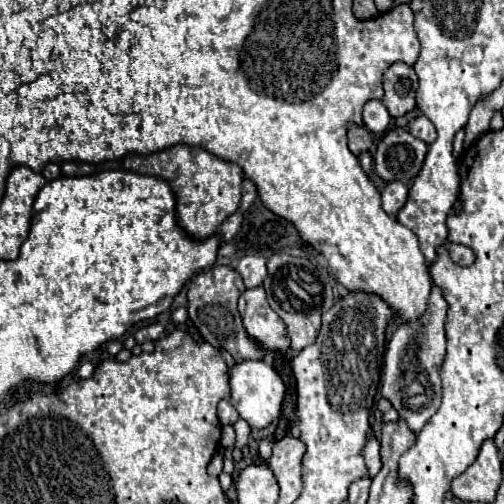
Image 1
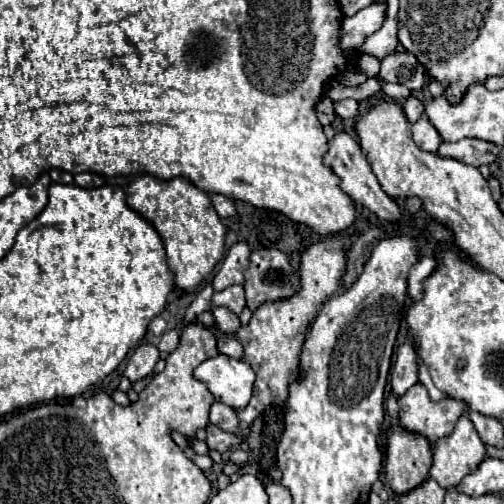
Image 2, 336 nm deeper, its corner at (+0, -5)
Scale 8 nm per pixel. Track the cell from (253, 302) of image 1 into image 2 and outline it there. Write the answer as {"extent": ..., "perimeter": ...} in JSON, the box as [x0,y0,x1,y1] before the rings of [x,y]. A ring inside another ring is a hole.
{"extent":[213,286,245,314],"perimeter":[[[229,286],[223,292],[213,294],[213,304],[215,306],[227,306],[235,314],[241,314],[245,308],[245,290],[243,286]]]}

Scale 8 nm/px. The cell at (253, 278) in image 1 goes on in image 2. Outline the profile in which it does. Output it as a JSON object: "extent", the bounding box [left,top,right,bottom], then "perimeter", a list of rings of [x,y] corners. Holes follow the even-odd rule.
{"extent":[213,242,251,292],"perimeter":[[[237,242],[231,246],[227,258],[223,260],[219,272],[213,278],[213,288],[215,292],[221,292],[233,284],[245,284],[245,276],[243,272],[249,268],[251,260],[249,260],[249,246],[245,242]]]}

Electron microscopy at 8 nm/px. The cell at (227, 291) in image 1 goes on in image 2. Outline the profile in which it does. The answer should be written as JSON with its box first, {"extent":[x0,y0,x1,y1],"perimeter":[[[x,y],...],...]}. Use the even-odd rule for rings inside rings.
{"extent":[211,306,239,336],"perimeter":[[[213,306],[211,308],[211,314],[215,318],[215,330],[219,334],[225,334],[225,336],[233,336],[237,330],[239,330],[239,318],[233,310],[225,308],[225,306]]]}

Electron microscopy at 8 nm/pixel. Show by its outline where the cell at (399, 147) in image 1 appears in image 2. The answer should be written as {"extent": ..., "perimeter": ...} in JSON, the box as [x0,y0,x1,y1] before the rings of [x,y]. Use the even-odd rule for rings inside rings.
{"extent":[437,138,499,166],"perimeter":[[[463,138],[459,142],[443,142],[437,150],[443,158],[455,158],[469,166],[481,166],[491,164],[499,156],[499,148],[495,144],[477,140],[477,138]]]}

